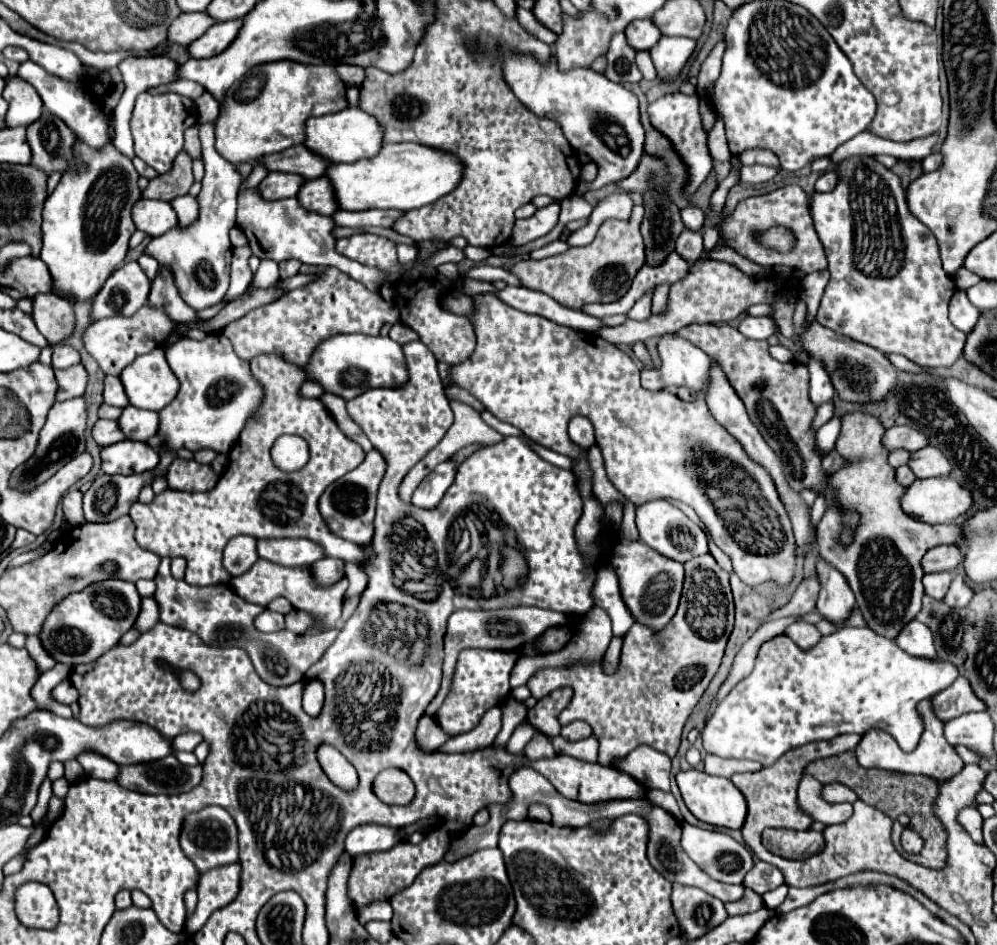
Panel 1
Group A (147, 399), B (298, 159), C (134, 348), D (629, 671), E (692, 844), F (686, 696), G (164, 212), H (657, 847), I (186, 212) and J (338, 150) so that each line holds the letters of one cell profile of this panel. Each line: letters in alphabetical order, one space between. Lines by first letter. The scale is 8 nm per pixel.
A
B
C
D F
E
G
H
I
J

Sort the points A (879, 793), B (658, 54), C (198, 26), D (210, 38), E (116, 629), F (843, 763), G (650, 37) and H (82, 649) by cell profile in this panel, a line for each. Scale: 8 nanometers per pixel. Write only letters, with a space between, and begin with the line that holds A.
A F
B
C
D
E H
G

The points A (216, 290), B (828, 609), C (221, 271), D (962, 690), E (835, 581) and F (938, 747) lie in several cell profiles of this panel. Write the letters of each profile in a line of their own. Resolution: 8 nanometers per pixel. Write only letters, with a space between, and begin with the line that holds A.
A C
B E
D
F

